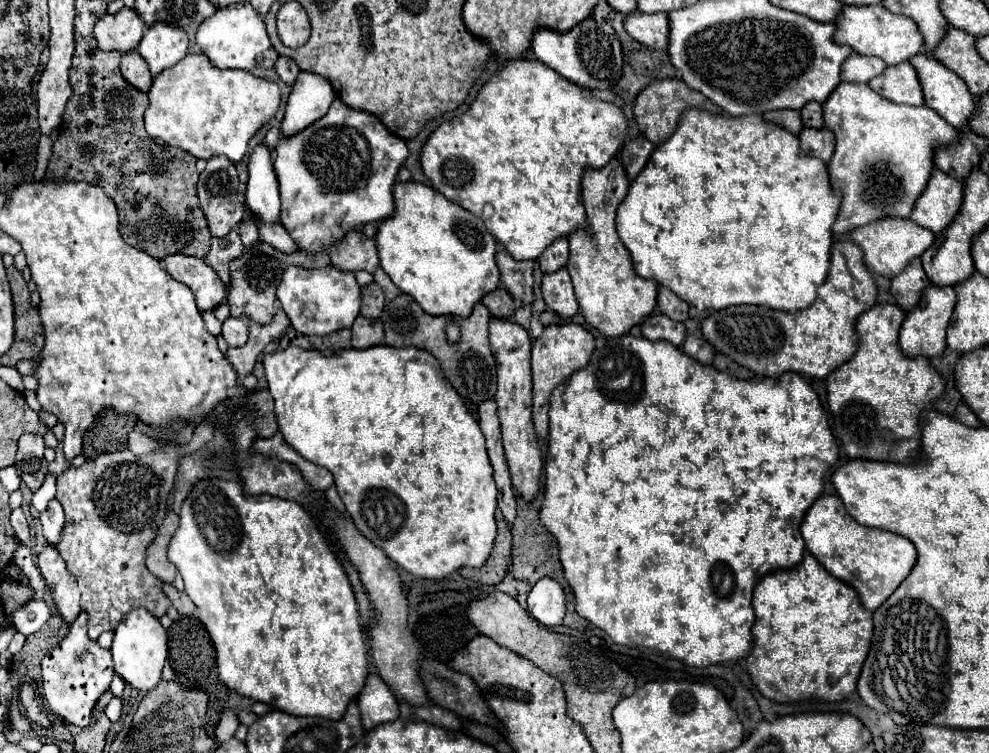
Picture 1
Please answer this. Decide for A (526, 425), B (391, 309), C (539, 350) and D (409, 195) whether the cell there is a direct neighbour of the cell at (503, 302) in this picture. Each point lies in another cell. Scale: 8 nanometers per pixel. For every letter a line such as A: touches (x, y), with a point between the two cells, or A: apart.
A: touches (501, 319)
B: touches (487, 308)
C: apart
D: touches (490, 292)

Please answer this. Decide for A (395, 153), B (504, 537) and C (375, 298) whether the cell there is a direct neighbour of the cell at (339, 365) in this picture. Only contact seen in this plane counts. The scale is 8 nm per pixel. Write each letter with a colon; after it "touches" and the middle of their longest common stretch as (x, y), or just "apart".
A: apart
B: touches (491, 549)
C: apart

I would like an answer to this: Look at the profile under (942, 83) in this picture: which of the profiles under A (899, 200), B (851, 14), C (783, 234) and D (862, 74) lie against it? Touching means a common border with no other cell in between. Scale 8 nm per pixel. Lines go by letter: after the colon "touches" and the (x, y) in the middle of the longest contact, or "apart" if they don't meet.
A: touches (941, 116)
B: touches (914, 54)
C: apart
D: apart

